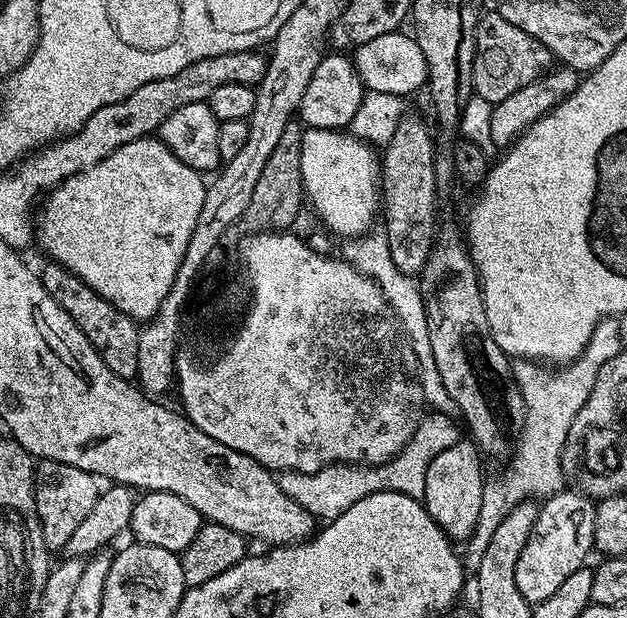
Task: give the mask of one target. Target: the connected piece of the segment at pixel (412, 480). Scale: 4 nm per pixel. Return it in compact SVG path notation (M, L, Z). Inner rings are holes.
M436 413L430 416L430 419L429 416L422 418L404 451L388 463L369 466L334 463L333 466L324 467L322 471L316 471L313 475L283 471L279 475L281 491L321 521L339 517L339 513L347 513L347 509L351 509L355 501L363 501L363 497L376 491L398 491L421 499L424 493L424 474L427 473L432 458L461 439L461 433L455 425L456 420L452 416Z

